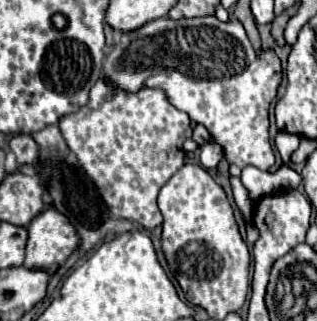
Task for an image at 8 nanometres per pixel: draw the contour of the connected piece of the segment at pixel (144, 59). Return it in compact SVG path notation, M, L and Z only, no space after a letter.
M205 16L179 22L167 18L147 22L135 32L121 34L119 44L107 50L105 78L127 92L137 92L143 86L163 88L173 106L187 112L191 120L203 124L209 130L213 140L223 148L229 164L237 164L239 168L255 166L259 170L269 170L275 164L275 154L269 138L269 106L277 96L277 88L283 80L281 60L273 50L263 50L257 58L243 30L243 24L237 20L223 24L215 16Z

